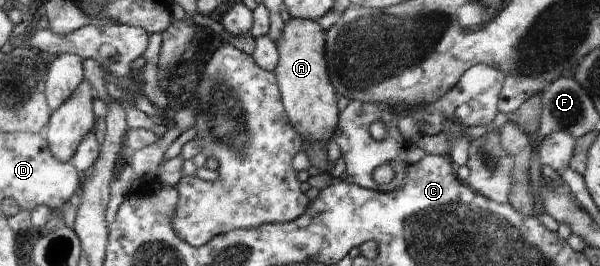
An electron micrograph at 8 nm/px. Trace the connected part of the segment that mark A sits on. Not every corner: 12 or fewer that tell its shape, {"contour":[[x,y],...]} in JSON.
{"contour":[[291,17],[274,71],[306,141],[330,141],[339,118],[317,21]]}

